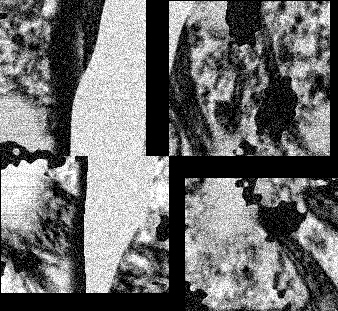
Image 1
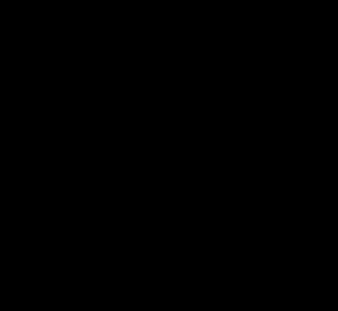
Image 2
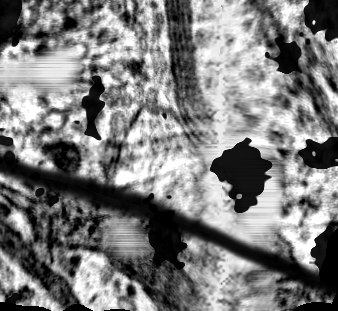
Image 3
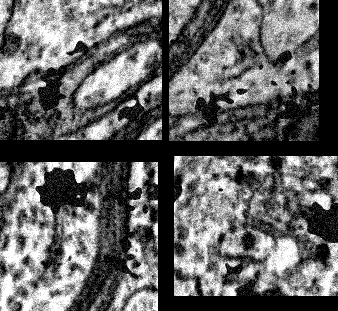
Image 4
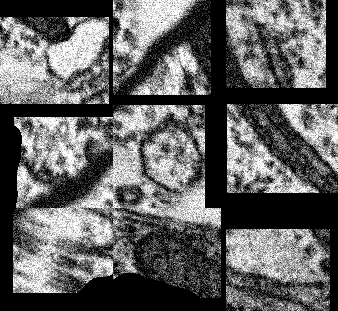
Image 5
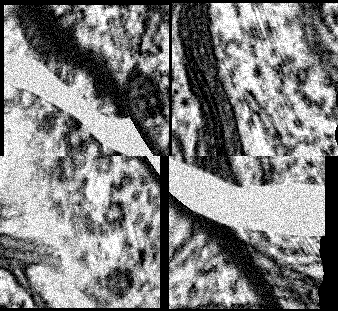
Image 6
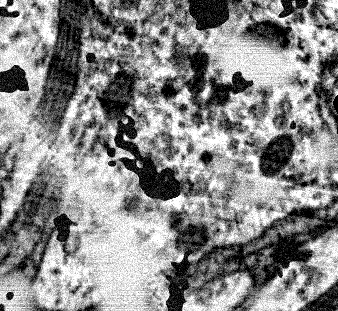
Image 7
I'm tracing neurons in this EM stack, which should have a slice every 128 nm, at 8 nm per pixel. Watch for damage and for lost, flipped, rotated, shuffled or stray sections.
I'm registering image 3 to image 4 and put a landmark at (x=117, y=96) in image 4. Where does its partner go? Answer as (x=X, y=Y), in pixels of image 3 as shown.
(x=29, y=207)

